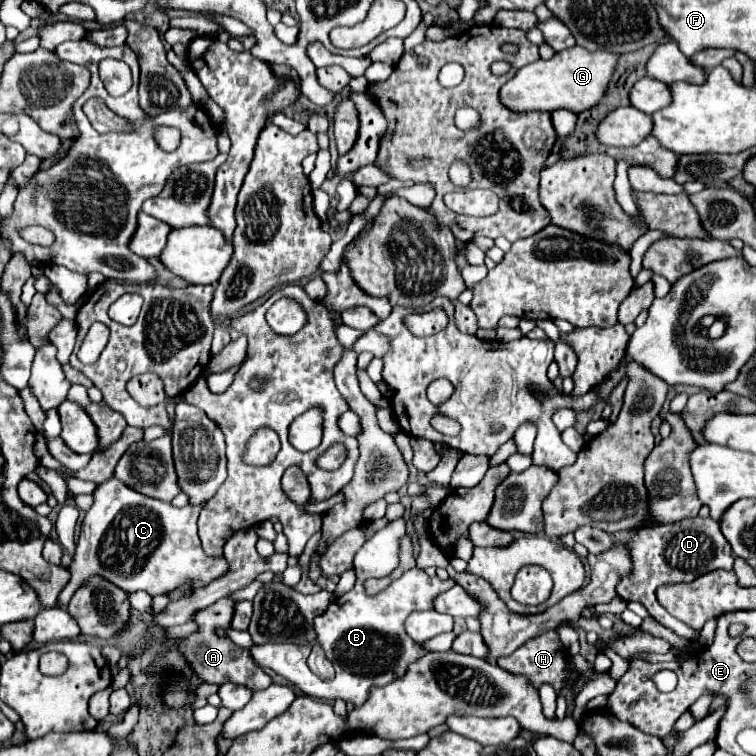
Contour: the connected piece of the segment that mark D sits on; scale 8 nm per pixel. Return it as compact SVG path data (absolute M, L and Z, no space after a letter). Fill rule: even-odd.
M686 518L674 524L664 524L662 528L646 528L646 530L638 530L638 532L630 532L630 530L620 530L620 532L604 532L604 530L594 530L592 526L582 526L574 532L576 542L584 544L592 554L602 554L610 548L614 548L616 544L622 544L630 558L632 558L632 572L626 574L618 586L616 592L618 596L622 596L624 600L636 600L640 602L648 614L658 620L662 626L674 630L676 634L680 634L682 638L692 638L694 630L690 630L684 622L678 622L678 618L670 616L662 604L656 598L656 590L658 586L664 584L682 584L682 582L692 582L694 578L700 578L702 574L714 572L714 570L732 570L734 564L734 556L730 550L730 544L726 542L726 538L720 532L718 522L714 522L712 518Z

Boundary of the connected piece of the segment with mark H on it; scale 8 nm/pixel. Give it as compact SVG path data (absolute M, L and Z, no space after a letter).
M550 630L538 638L532 638L514 654L498 658L498 666L512 674L528 676L536 688L540 688L542 682L550 682L560 692L562 678L566 674L566 658L566 650L562 648L556 630Z

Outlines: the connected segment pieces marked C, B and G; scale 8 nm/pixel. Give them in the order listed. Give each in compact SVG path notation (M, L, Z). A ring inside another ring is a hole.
M116 478L100 484L94 490L94 504L82 522L74 560L70 564L72 580L62 592L62 602L68 604L78 584L92 574L104 576L126 592L144 590L152 596L170 594L188 582L192 590L198 590L228 574L230 566L224 556L208 556L202 550L196 528L202 508L204 504L176 508L168 502L158 502L156 498L128 488Z
M412 568L406 570L378 596L366 596L364 584L358 582L348 594L336 598L324 614L314 618L312 624L318 643L334 664L334 680L320 680L306 666L306 658L312 646L298 646L292 642L270 642L262 646L252 646L250 654L258 666L274 670L312 698L342 698L344 702L362 706L372 686L386 686L392 680L404 676L408 664L416 662L426 654L426 650L406 634L404 622L414 610L434 610L434 598L446 592L450 586L454 586L454 580L442 582L440 578L428 578L428 574L420 568Z
M572 46L554 54L550 60L532 62L516 72L516 76L506 82L500 90L502 104L514 112L532 112L532 110L548 110L554 112L558 108L568 108L572 112L584 112L596 106L610 84L614 70L618 66L618 54L608 50L590 52L582 46Z

